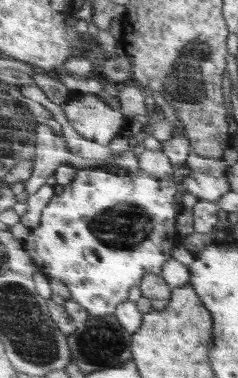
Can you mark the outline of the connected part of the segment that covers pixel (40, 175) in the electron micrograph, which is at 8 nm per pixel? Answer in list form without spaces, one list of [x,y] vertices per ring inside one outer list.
[[[40,121],[37,161],[34,174],[24,180],[25,190],[30,195],[35,195],[43,185],[47,185],[49,177],[53,177],[61,165],[75,165],[78,161],[77,156],[69,150],[66,139]]]

